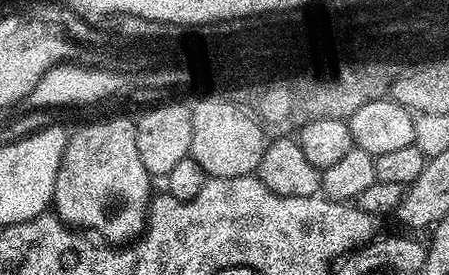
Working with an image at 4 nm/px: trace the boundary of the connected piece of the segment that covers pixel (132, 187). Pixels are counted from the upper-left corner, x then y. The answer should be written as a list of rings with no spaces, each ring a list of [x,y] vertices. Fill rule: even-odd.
[[[123,115],[117,122],[105,125],[101,119],[96,119],[93,125],[84,125],[69,136],[58,167],[58,179],[54,183],[52,205],[56,216],[77,231],[91,231],[97,238],[104,237],[100,239],[108,243],[128,243],[139,238],[146,224],[146,210],[154,193],[152,181],[142,163],[142,155],[138,155],[135,120]]]

